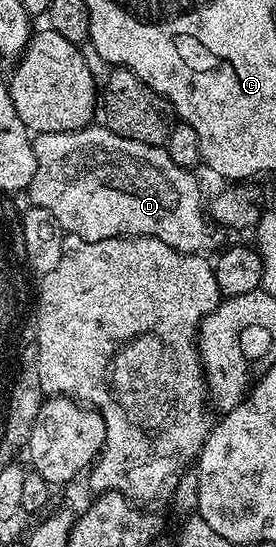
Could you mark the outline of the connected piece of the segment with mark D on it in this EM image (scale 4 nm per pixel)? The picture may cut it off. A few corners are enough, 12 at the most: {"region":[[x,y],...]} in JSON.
{"region":[[109,127],[36,135],[29,204],[90,241],[217,250],[189,168]]}

